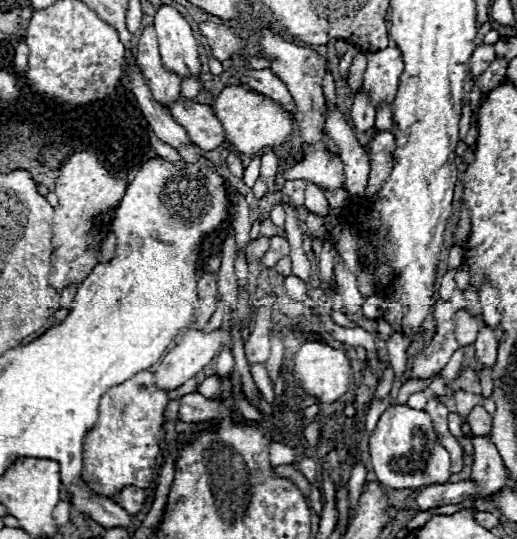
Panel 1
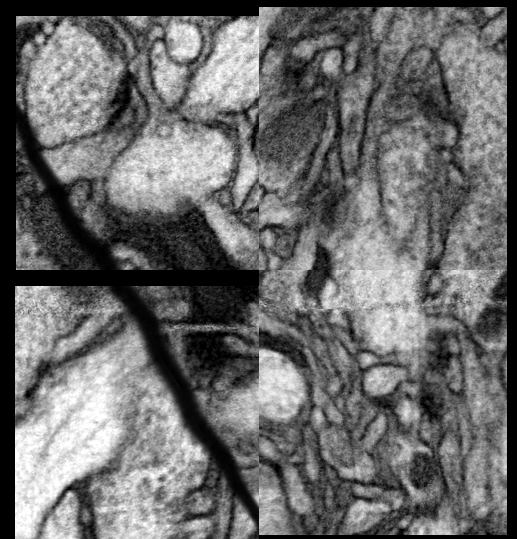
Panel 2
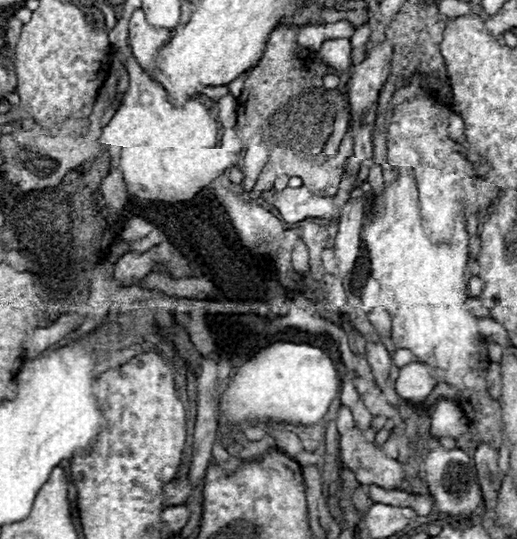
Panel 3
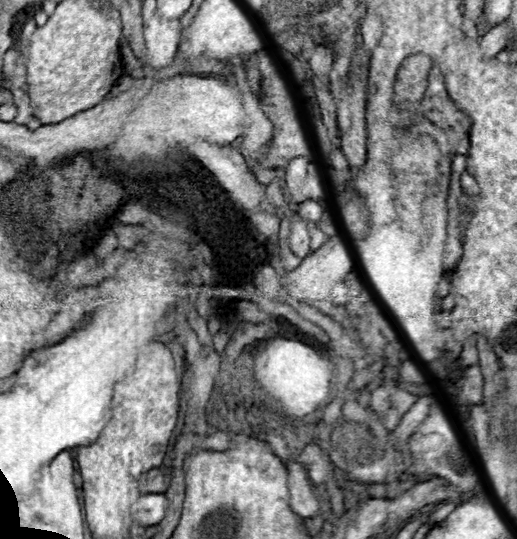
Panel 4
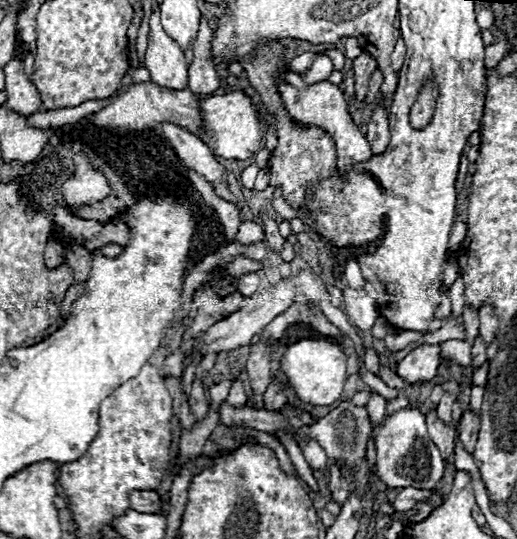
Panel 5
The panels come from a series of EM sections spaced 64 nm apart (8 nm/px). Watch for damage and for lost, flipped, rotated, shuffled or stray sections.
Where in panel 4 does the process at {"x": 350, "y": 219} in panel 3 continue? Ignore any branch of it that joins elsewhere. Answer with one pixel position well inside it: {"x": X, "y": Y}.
{"x": 320, "y": 270}

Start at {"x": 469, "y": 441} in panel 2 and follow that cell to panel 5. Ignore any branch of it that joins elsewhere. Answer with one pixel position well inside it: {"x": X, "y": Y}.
{"x": 476, "y": 393}

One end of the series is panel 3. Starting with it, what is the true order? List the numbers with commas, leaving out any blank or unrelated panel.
3, 2, 4, 5, 1

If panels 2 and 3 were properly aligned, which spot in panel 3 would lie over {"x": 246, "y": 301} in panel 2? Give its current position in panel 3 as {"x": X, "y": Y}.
{"x": 264, "y": 280}

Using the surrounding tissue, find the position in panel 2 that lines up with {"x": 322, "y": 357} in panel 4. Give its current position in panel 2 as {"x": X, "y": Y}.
{"x": 299, "y": 363}

